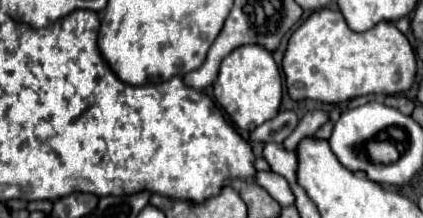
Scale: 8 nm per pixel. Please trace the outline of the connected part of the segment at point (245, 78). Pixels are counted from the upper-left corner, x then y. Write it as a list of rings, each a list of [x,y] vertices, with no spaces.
[[[244,44],[232,50],[220,64],[218,78],[214,82],[214,98],[242,130],[254,130],[274,118],[282,100],[282,78],[272,54],[264,50],[264,46],[256,44]]]

